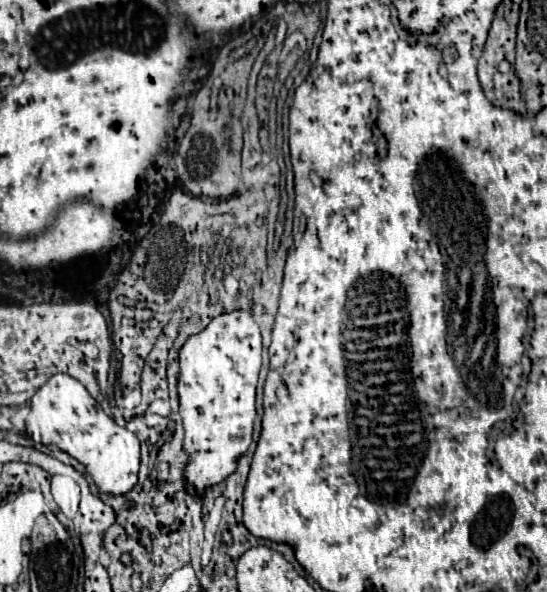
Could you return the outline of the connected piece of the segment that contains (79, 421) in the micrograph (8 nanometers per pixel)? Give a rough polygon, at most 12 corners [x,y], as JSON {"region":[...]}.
{"region":[[68,374],[38,388],[24,434],[84,464],[100,492],[138,484],[140,442]]}

